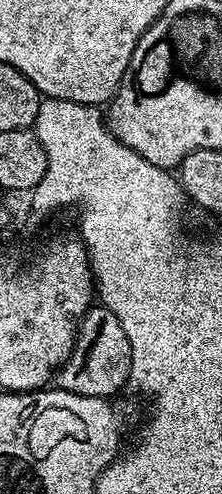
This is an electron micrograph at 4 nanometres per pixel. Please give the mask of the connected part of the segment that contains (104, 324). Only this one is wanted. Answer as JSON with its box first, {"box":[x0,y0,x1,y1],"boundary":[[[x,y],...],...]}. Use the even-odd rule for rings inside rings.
{"box":[56,304,132,399],"boundary":[[[101,304],[91,305],[78,326],[78,335],[74,338],[74,347],[56,375],[57,389],[67,390],[80,396],[109,399],[122,385],[130,382],[132,368],[132,348],[120,320],[108,307]]]}

